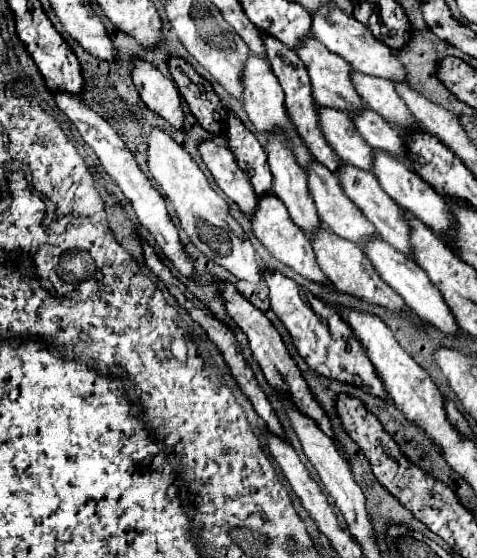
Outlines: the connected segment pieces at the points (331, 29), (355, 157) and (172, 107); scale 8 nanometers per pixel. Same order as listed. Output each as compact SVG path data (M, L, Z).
M321 7L317 11L317 15L313 13L313 27L311 33L315 39L319 39L331 53L341 55L345 61L349 61L353 65L355 71L365 73L365 75L373 75L373 77L381 77L381 79L389 79L389 81L399 81L399 83L409 83L405 77L405 67L403 63L397 59L395 51L389 49L385 43L381 43L381 39L373 37L373 33L361 25L357 19L353 19L351 25L351 17L347 17L341 9L333 7Z
M319 107L319 125L327 143L345 163L369 173L373 171L373 147L361 139L357 127L353 127L353 119L349 119L347 113Z
M135 59L135 61L131 61L131 65L133 65L133 83L135 83L143 103L153 113L157 113L165 121L169 121L173 129L183 133L185 115L181 109L181 95L179 95L175 83L143 59Z

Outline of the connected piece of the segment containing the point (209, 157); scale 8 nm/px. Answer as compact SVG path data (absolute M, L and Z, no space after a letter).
M203 141L199 145L199 153L207 169L213 173L219 189L233 199L233 203L237 203L247 219L251 219L257 207L257 197L249 185L249 177L239 169L231 149L225 145L215 145L213 141Z

